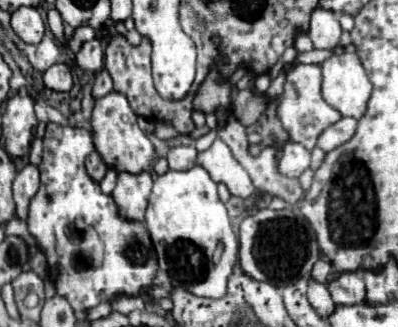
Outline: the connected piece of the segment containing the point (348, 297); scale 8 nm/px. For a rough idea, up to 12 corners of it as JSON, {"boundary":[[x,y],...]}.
{"boundary":[[341,272],[327,284],[335,304],[365,302],[357,272]]}

